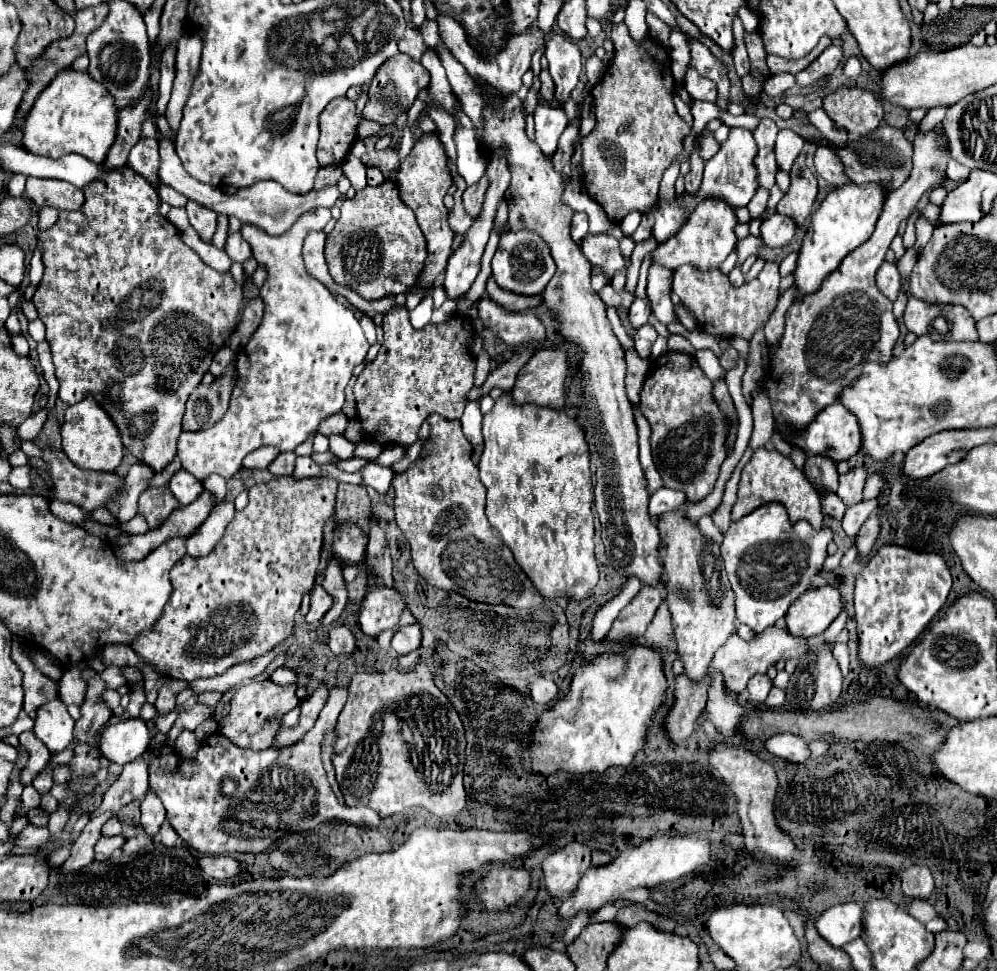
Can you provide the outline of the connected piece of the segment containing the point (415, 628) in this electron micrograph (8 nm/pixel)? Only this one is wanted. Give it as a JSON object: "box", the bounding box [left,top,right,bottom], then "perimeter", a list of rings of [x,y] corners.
{"box":[391,624,421,654],"perimeter":[[[411,624],[405,628],[397,628],[393,640],[391,640],[391,648],[397,654],[409,654],[413,650],[417,650],[421,644],[421,630],[419,624]]]}

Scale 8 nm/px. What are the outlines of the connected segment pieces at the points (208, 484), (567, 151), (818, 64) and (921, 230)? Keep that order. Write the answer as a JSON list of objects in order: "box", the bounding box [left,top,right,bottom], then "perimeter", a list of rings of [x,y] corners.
[{"box":[203,474,225,506],"perimeter":[[[211,474],[209,478],[205,478],[203,486],[205,486],[205,490],[207,490],[209,494],[213,494],[213,496],[215,496],[215,506],[217,506],[217,504],[221,504],[221,502],[225,500],[225,480],[223,480],[221,476]]]},{"box":[553,120,579,180],"perimeter":[[[579,120],[571,122],[567,126],[567,130],[561,134],[559,138],[559,148],[553,154],[553,168],[557,172],[561,172],[563,176],[569,176],[571,180],[571,156],[573,156],[573,144],[579,136]]]},{"box":[795,44,843,86],"perimeter":[[[831,44],[813,64],[809,64],[809,68],[805,68],[803,72],[795,74],[795,82],[799,86],[811,86],[811,84],[817,84],[819,80],[831,76],[835,72],[835,68],[839,66],[843,58],[843,52],[839,46]]]},{"box":[913,218,933,254],"perimeter":[[[917,218],[915,226],[917,226],[917,240],[915,240],[915,246],[913,246],[913,248],[915,248],[917,254],[919,254],[921,248],[925,248],[925,244],[927,244],[929,238],[931,238],[933,224],[931,224],[929,220],[925,220],[925,218]]]}]

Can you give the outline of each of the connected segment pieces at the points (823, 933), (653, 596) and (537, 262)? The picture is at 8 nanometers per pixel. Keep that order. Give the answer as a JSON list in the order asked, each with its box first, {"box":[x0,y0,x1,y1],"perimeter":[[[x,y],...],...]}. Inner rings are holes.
[{"box":[815,902,863,948],"perimeter":[[[855,902],[837,904],[821,912],[815,920],[815,928],[819,936],[831,946],[839,948],[849,940],[861,938],[863,934],[863,908]]]},{"box":[607,586,663,642],"perimeter":[[[663,586],[657,588],[641,588],[641,592],[619,612],[617,620],[613,622],[607,638],[615,642],[625,636],[643,636],[649,622],[653,620],[657,606],[663,602]]]},{"box":[491,230,555,296],"perimeter":[[[531,230],[503,232],[497,252],[491,260],[491,266],[493,266],[493,278],[499,288],[515,292],[515,294],[525,294],[525,296],[541,294],[547,282],[551,280],[551,276],[555,274],[555,262],[551,258],[549,246],[545,248],[545,240]]]}]

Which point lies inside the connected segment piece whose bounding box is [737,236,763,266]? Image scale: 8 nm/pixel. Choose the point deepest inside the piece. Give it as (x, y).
(750, 245)

